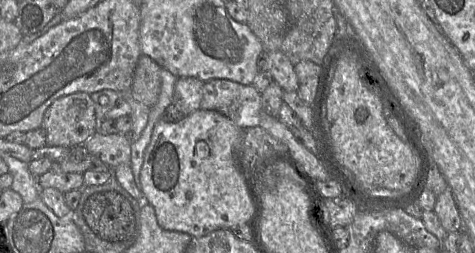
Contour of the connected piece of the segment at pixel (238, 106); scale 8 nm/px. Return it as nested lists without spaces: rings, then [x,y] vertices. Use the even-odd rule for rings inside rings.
[[[211,79],[203,86],[200,108],[217,111],[241,129],[259,126],[261,93],[253,85],[227,79]]]

